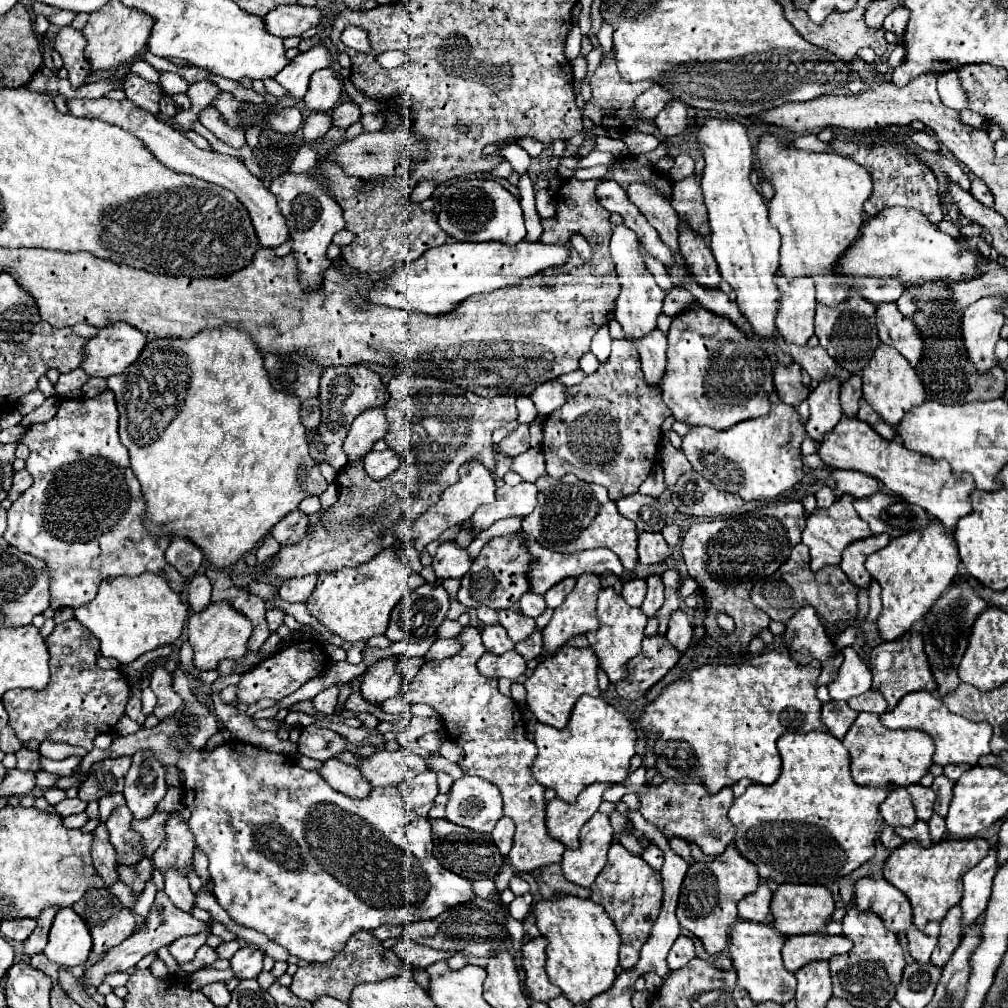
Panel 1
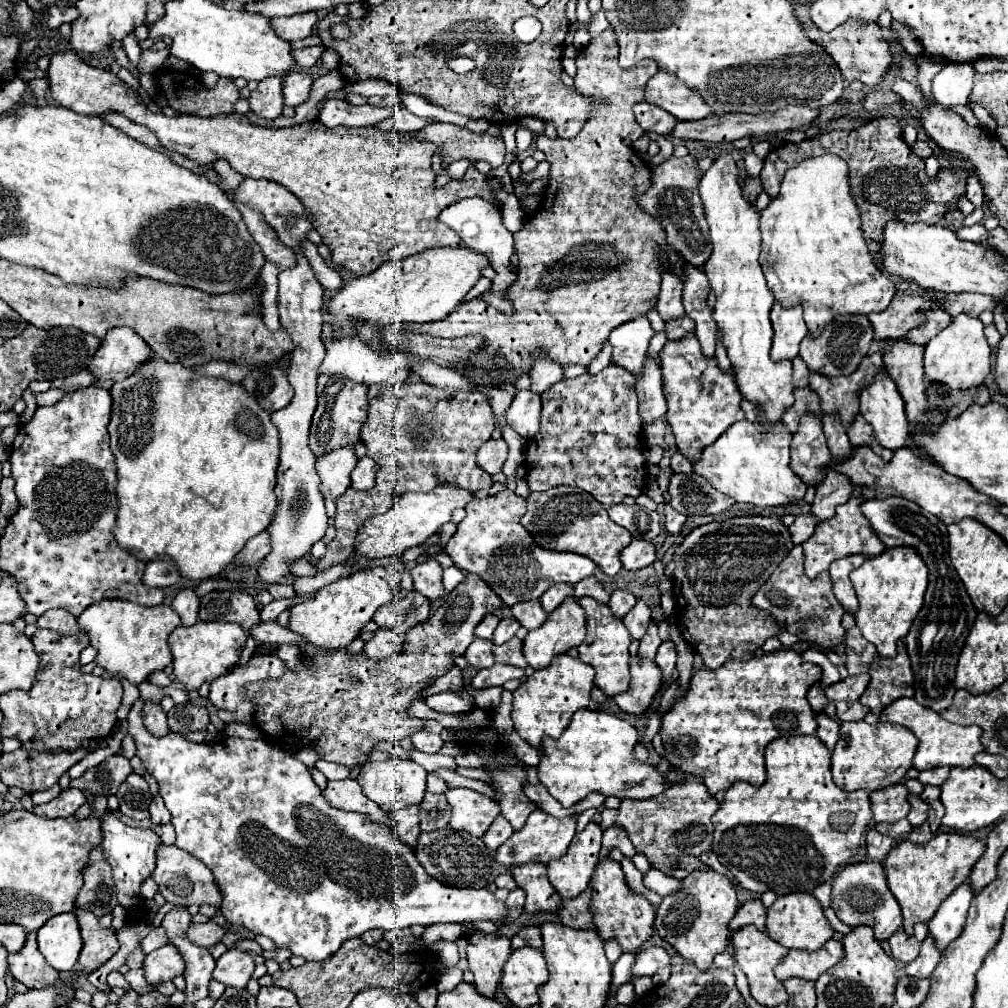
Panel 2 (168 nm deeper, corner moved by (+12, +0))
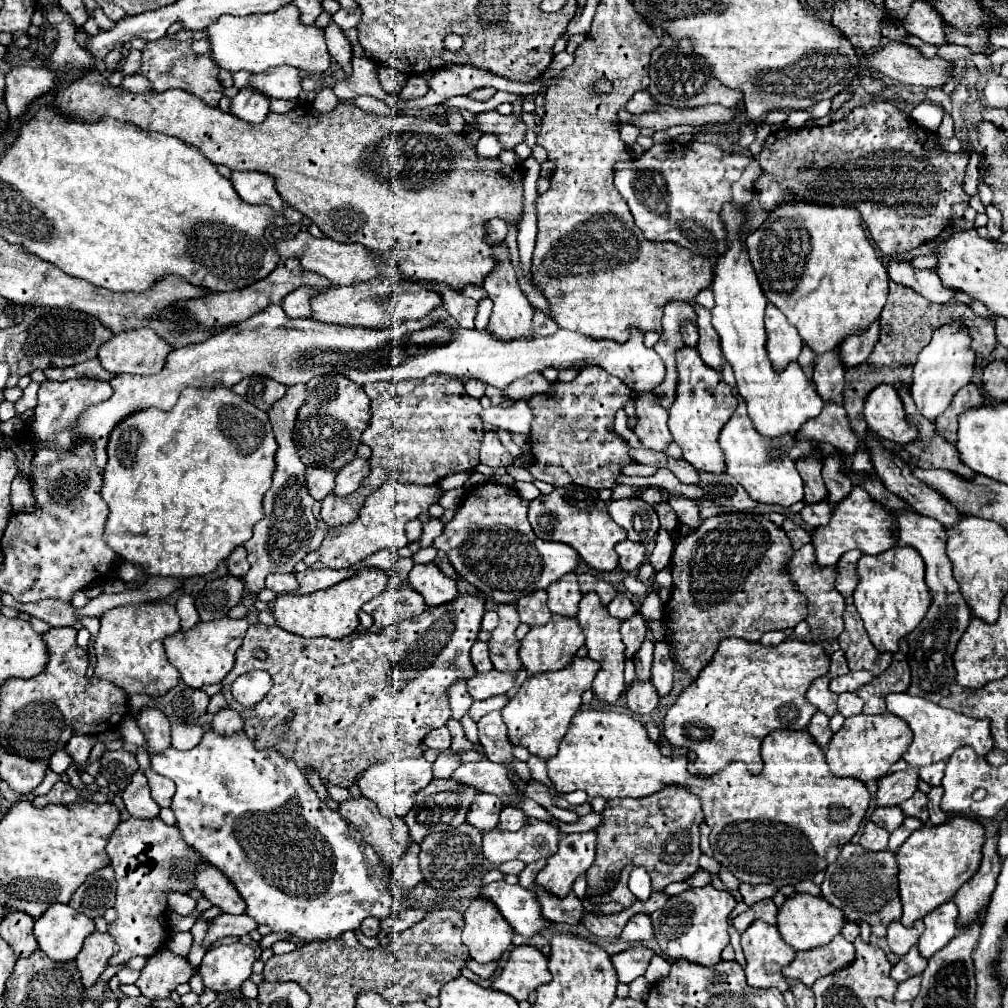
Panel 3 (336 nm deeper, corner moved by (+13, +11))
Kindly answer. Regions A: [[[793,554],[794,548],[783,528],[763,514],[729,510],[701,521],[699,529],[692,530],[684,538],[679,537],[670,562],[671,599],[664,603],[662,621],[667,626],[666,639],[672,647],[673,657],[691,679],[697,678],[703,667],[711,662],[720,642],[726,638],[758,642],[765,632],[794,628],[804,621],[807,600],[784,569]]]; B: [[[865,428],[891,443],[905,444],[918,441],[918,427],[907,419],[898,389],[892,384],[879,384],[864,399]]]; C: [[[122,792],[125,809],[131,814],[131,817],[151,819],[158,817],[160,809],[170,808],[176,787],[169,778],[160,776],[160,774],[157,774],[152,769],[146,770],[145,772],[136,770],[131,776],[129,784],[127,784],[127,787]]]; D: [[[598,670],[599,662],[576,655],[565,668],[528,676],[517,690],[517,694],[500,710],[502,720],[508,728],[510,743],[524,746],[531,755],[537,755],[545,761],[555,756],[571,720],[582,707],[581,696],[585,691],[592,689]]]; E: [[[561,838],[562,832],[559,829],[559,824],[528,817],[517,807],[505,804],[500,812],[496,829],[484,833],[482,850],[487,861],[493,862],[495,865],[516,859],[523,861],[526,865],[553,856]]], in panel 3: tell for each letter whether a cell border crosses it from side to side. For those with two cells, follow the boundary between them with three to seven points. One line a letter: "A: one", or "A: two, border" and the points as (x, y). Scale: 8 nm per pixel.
A: one
B: one
C: two, border (144, 772), (149, 793), (160, 808)
D: one
E: two, border (527, 816), (519, 829), (514, 831), (496, 829)

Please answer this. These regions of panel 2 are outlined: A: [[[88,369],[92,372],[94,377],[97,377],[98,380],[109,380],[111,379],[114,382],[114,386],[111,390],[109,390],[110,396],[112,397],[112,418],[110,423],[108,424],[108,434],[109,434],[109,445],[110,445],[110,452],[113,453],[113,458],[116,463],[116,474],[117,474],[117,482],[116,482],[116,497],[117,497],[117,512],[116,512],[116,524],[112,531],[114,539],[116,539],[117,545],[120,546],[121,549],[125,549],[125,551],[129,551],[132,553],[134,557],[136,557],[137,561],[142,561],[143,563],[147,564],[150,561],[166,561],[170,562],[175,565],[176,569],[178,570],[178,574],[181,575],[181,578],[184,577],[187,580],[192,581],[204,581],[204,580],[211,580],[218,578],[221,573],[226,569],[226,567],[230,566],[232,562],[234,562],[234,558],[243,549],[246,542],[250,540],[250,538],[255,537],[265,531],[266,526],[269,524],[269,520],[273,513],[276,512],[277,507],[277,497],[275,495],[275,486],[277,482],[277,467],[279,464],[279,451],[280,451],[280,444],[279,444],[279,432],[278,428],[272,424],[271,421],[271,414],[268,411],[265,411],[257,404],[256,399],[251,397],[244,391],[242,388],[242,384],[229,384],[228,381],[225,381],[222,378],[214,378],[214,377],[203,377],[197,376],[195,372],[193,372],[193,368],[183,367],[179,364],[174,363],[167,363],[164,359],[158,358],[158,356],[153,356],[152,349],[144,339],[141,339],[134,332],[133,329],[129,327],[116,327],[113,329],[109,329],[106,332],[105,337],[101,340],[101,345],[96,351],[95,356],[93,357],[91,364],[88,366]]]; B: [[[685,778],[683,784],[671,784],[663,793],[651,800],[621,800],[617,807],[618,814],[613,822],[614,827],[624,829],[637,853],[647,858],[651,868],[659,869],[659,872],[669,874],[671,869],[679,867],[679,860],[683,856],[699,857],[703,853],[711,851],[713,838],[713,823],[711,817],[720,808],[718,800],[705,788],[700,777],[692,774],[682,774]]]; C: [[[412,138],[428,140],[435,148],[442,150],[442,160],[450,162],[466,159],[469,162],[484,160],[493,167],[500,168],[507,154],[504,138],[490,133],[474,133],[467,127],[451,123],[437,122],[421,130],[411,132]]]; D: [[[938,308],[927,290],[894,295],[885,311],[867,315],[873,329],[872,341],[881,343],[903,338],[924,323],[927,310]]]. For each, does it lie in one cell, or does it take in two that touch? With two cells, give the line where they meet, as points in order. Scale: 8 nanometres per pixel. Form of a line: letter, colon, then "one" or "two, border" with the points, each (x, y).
A: two, border (152, 355), (133, 374), (114, 382)
B: one
C: one
D: one

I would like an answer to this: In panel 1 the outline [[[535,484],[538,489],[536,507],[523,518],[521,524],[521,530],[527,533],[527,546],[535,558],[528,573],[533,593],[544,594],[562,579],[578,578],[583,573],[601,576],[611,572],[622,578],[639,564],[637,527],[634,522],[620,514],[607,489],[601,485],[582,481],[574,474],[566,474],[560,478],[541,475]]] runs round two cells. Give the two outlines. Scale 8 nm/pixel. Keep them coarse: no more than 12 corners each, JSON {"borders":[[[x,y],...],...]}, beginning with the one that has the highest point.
{"borders":[[[541,475],[522,531],[550,551],[639,564],[638,530],[601,485]],[[527,540],[533,593],[583,573],[626,574],[610,549],[557,553]]]}

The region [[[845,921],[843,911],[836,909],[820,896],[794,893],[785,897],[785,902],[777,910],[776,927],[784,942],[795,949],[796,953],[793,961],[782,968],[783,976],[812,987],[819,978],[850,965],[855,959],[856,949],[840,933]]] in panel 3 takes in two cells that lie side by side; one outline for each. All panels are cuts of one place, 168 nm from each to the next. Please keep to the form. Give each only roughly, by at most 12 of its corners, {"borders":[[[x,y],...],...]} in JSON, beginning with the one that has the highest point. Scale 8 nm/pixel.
{"borders":[[[794,893],[776,915],[795,951],[831,943],[843,911],[820,896]],[[839,933],[827,945],[796,951],[786,979],[812,987],[850,965],[855,945]]]}

